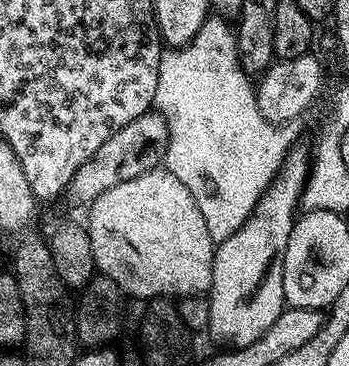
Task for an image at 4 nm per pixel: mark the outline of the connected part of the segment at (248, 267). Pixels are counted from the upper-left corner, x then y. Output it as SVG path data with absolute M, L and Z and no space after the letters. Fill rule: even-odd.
M300 148L290 150L289 155L285 158L285 163L281 165L281 171L273 177L273 183L263 192L263 196L259 200L259 204L253 210L253 215L248 218L243 224L243 228L239 228L239 232L235 232L227 240L216 243L213 252L213 279L207 291L209 299L209 328L208 333L214 334L219 341L222 342L222 347L236 348L239 346L246 346L247 344L255 344L255 340L259 340L259 336L263 336L267 332L267 328L271 328L271 324L275 324L275 316L279 316L281 311L286 309L287 303L285 300L285 293L283 292L283 272L284 272L284 256L287 252L288 238L291 236L293 225L295 223L295 215L298 213L299 203L301 201L301 194L305 190L305 184L309 180L309 171L311 169L311 158L308 153L305 154Z

